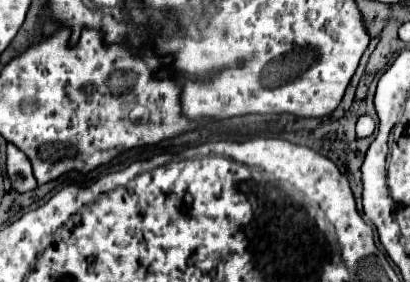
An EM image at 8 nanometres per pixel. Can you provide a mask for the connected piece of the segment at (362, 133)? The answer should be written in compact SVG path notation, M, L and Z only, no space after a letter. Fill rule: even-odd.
M361 115L357 121L357 135L359 137L369 137L375 129L375 121L371 119L371 115Z

